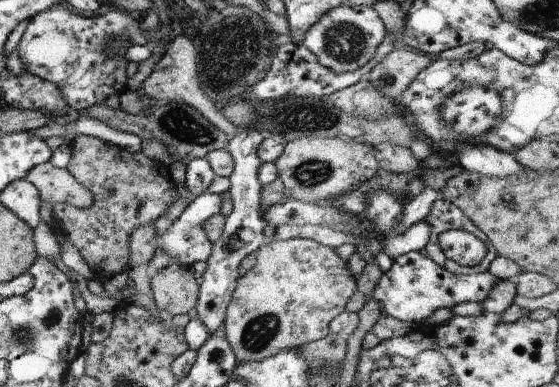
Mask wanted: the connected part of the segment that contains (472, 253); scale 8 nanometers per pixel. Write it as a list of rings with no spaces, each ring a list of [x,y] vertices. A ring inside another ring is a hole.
[[[448,230],[438,236],[439,248],[446,259],[460,266],[476,266],[486,255],[485,243],[462,230]]]

